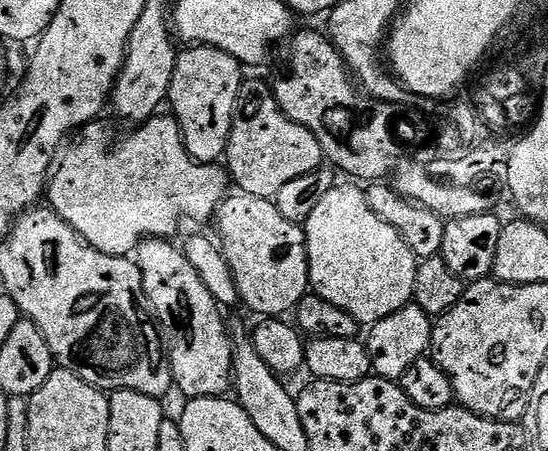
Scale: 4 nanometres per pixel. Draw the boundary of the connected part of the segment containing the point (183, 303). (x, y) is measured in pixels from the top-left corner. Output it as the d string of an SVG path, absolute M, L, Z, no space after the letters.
M146 238L137 245L135 261L143 276L145 301L151 307L167 343L167 357L173 373L174 387L178 391L181 389L186 399L220 398L228 395L231 390L235 342L234 339L229 339L229 330L221 319L222 311L211 296L211 292L207 292L203 280L199 280L199 272L191 268L191 260L187 260L184 249L180 245L172 246L173 244L164 238Z

